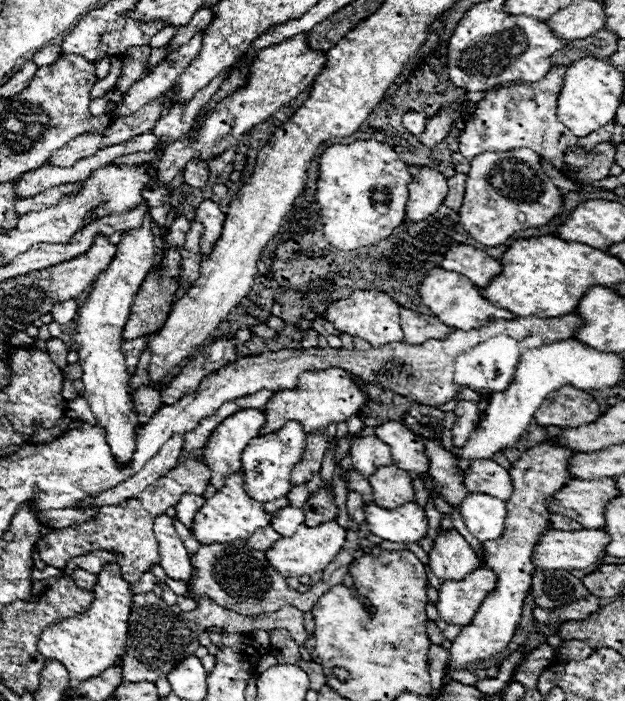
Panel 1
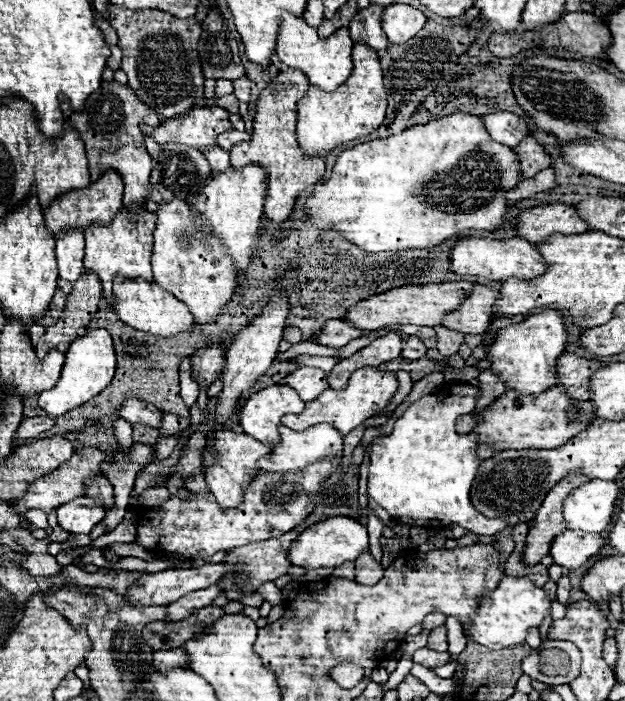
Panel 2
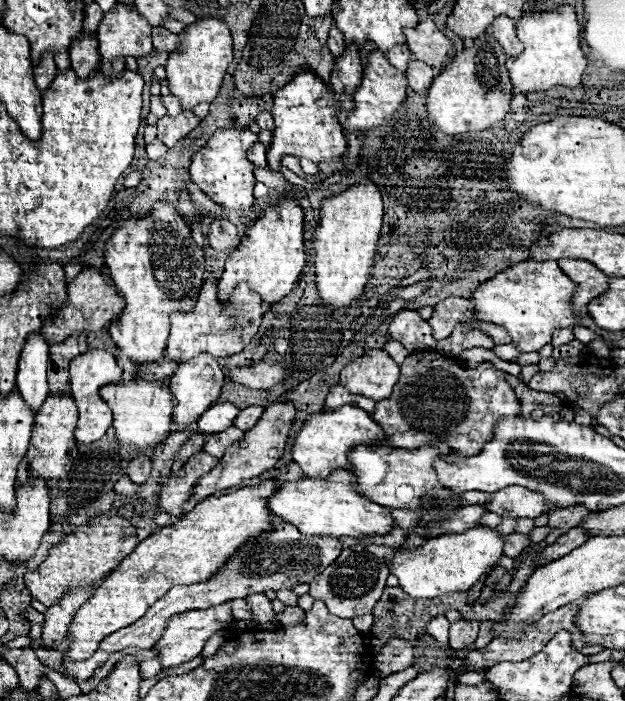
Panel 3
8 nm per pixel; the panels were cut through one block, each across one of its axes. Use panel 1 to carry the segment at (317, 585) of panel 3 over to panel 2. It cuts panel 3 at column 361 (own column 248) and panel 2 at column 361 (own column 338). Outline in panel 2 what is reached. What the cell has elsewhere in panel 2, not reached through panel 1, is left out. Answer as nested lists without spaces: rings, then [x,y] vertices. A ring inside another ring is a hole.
[[[366,550],[356,560],[356,580],[366,586],[374,586],[382,578],[384,568],[372,558],[372,554]]]

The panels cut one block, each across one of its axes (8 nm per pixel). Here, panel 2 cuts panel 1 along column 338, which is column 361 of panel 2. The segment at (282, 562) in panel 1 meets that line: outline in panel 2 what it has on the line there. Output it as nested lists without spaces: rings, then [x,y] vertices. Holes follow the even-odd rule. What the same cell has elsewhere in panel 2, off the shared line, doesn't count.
[[[336,516],[336,518],[326,518],[310,528],[306,528],[294,542],[292,548],[288,550],[288,560],[294,566],[304,566],[308,570],[312,568],[336,568],[348,560],[356,560],[360,552],[368,550],[368,532],[366,526],[358,524],[356,520]]]

